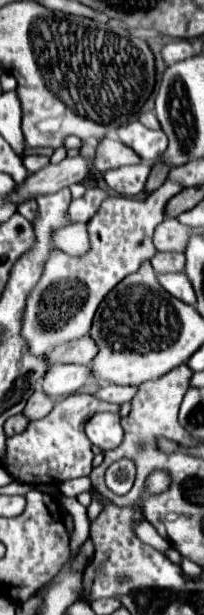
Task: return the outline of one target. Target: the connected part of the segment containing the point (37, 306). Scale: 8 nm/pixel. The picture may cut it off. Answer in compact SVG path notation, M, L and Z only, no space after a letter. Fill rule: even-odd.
M166 180L158 190L148 194L146 200L112 196L102 204L98 216L88 222L90 252L82 258L72 258L64 252L56 252L46 262L42 280L36 284L26 304L26 316L22 324L22 336L28 340L34 354L46 354L66 340L82 338L90 332L94 312L104 296L128 274L136 272L144 260L156 254L152 244L154 228L164 220L164 208L172 196L182 192L182 184Z

